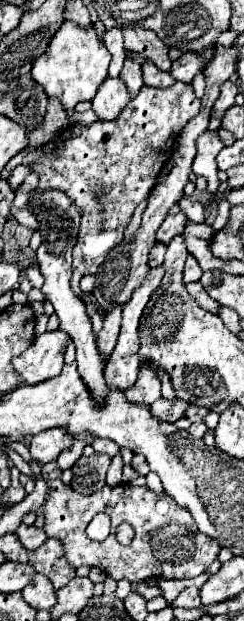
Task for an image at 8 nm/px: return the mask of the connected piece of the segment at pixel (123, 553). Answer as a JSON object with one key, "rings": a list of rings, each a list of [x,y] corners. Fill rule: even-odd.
{"rings":[[[57,478],[49,484],[49,498],[43,506],[43,514],[45,514],[45,526],[43,526],[45,534],[49,538],[61,540],[65,558],[73,568],[95,566],[105,576],[111,576],[117,582],[123,578],[129,582],[139,582],[139,580],[143,582],[147,578],[173,578],[173,580],[193,578],[205,572],[217,560],[221,550],[217,540],[209,538],[207,534],[199,532],[193,526],[187,508],[181,508],[167,494],[163,498],[157,498],[145,486],[105,484],[101,490],[83,496],[73,492]],[[99,512],[107,514],[111,519],[111,533],[103,542],[89,540],[85,534],[87,524]],[[121,522],[131,524],[135,530],[135,538],[127,546],[119,544],[115,538],[115,530]]]}

